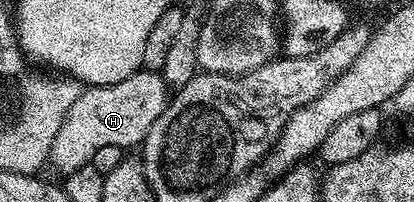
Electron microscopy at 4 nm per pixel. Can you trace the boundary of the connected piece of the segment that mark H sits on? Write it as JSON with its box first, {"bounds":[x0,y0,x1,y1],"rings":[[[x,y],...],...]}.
{"bounds":[49,68,171,176],"rings":[[[139,68],[135,74],[128,76],[128,80],[120,80],[120,84],[86,86],[82,94],[76,96],[76,104],[68,108],[68,116],[64,116],[64,124],[60,124],[56,140],[52,140],[49,165],[54,165],[59,175],[65,176],[76,172],[76,168],[91,165],[96,152],[100,152],[100,148],[108,148],[108,144],[137,147],[146,141],[147,132],[152,124],[156,124],[171,97],[162,74],[145,68]]]}

